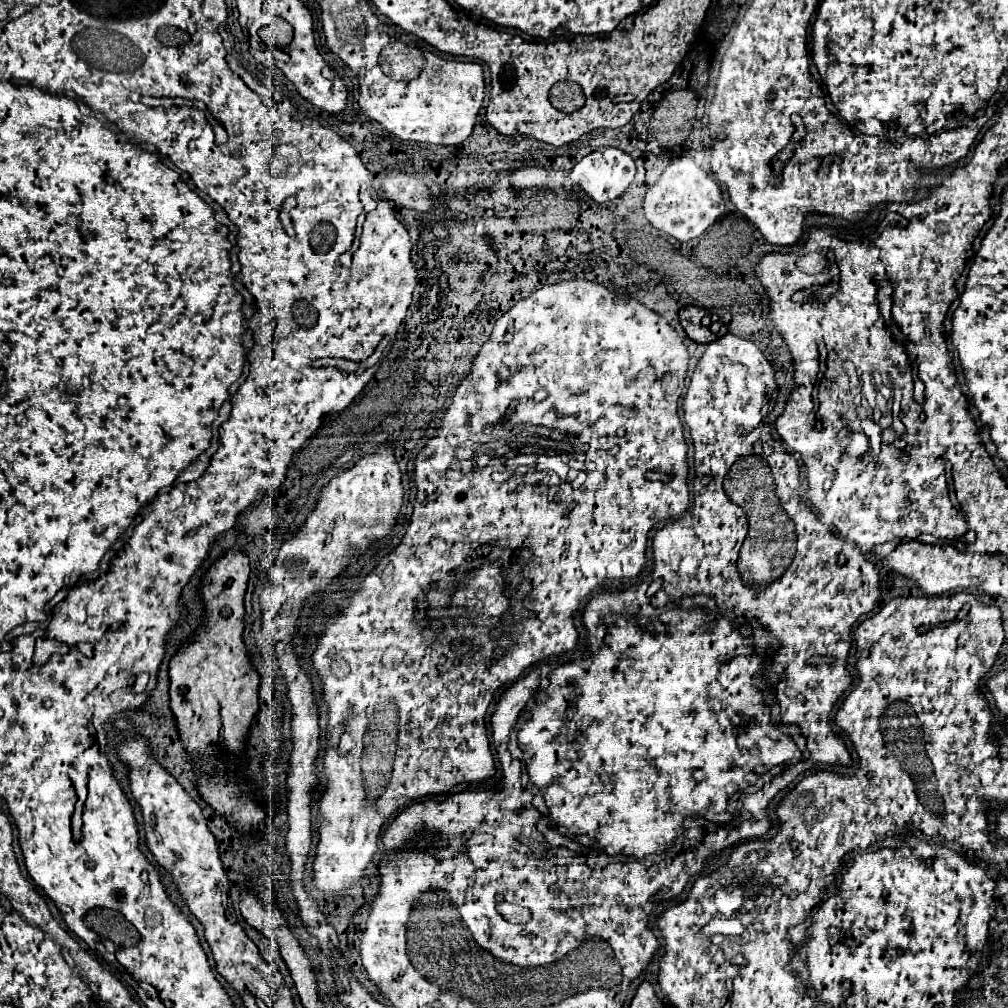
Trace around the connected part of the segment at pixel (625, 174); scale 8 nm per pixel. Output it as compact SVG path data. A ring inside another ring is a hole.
M605 148L581 158L569 174L569 180L581 186L595 202L609 202L621 196L633 182L635 162L617 148Z

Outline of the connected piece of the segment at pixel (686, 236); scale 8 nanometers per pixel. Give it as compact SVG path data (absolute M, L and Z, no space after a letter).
M689 156L675 158L661 178L649 186L643 198L643 214L645 218L659 230L665 232L679 242L693 240L701 236L725 210L723 192L711 174L701 170Z

